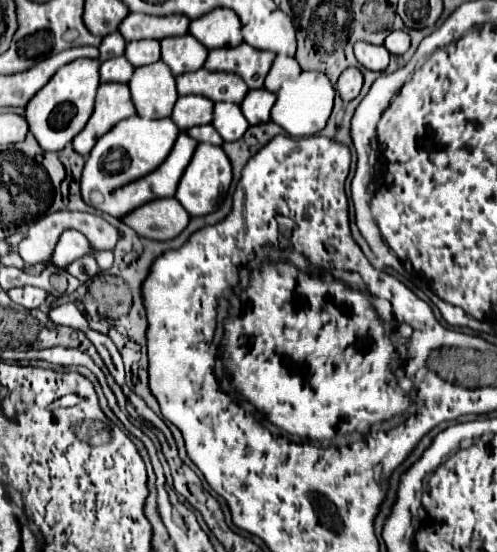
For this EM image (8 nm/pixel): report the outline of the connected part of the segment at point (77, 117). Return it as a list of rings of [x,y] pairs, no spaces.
[[[77,58],[65,66],[31,98],[25,108],[25,120],[43,150],[65,148],[87,124],[93,114],[93,100],[99,86],[99,60]]]

